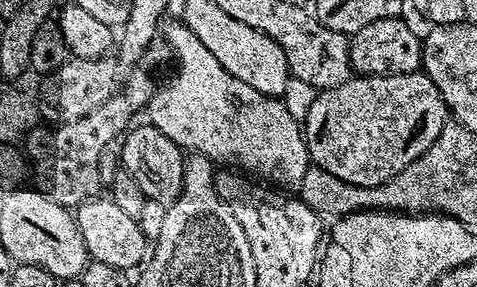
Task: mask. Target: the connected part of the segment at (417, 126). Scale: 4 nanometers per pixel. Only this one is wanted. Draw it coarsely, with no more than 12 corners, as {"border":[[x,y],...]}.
{"border":[[422,72],[318,91],[307,157],[380,186],[449,111]]}

